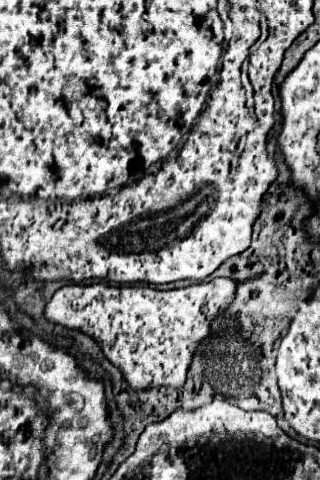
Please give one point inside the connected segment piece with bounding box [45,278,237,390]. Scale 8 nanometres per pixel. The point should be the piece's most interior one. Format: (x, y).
(150, 335)

